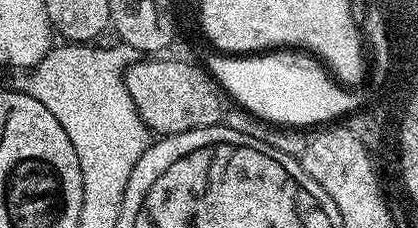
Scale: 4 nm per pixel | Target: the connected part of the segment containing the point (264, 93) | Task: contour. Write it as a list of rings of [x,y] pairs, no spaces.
[[[279,51],[274,59],[259,59],[255,63],[226,63],[224,59],[205,58],[204,65],[211,78],[235,104],[243,110],[279,126],[294,127],[302,123],[329,124],[338,111],[347,111],[355,103],[346,99],[338,87],[326,83],[326,69],[298,67],[297,52]]]

